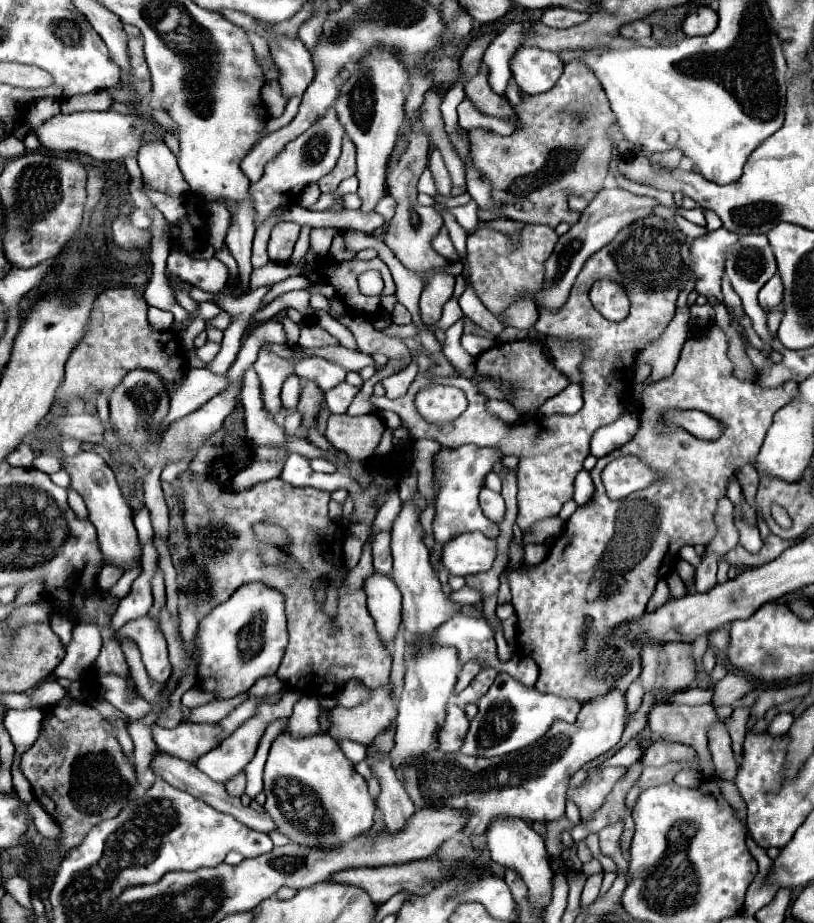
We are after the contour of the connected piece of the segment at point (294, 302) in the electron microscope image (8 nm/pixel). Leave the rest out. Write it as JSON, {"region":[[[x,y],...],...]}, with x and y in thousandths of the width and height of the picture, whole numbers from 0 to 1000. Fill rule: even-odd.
{"region":[[[367,314],[367,316],[350,316],[345,321],[340,321],[333,329],[328,329],[313,345],[311,350],[326,349],[326,347],[333,347],[338,345],[340,340],[345,340],[348,336],[355,336],[355,334],[362,334],[367,338],[375,338],[375,334],[380,334],[380,319],[377,314]]]}

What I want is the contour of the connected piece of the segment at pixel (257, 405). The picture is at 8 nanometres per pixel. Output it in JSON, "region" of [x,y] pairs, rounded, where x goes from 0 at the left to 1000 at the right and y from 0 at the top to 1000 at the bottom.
{"region":[[[306,399],[299,405],[299,423],[296,423],[296,436],[301,442],[301,464],[303,464],[303,479],[311,483],[333,483],[333,485],[348,485],[353,490],[367,490],[372,494],[394,494],[399,496],[399,490],[380,483],[375,475],[367,472],[353,472],[350,464],[338,459],[335,451],[326,444],[318,410],[311,399]]]}

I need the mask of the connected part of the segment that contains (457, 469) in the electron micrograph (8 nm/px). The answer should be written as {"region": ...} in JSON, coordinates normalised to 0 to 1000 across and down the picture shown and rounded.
{"region":[[[566,483],[561,488],[542,488],[534,492],[532,501],[539,507],[539,537],[534,548],[534,561],[532,561],[532,581],[539,589],[547,589],[552,583],[569,579],[569,576],[593,576],[598,583],[606,583],[611,579],[611,568],[593,559],[586,537],[593,527],[593,518],[606,509],[611,501],[615,501],[618,490],[608,483],[603,485],[588,485],[588,483]]]}

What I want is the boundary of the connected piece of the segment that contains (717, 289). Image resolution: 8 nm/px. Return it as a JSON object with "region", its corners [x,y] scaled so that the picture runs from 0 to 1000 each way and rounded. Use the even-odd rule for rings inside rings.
{"region":[[[883,247],[849,262],[854,277],[854,314],[864,321],[878,321],[888,328],[886,299],[888,299],[888,273],[891,269],[905,262],[908,256],[893,247]]]}

